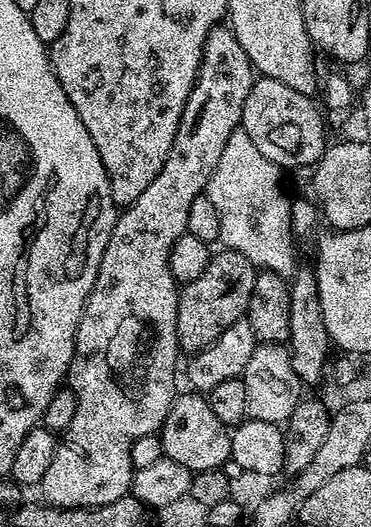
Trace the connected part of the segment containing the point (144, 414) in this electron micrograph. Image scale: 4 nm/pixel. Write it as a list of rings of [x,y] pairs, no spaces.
[[[224,24],[215,26],[210,36],[206,36],[200,71],[186,100],[186,108],[182,108],[178,132],[174,144],[170,144],[170,156],[166,156],[166,164],[162,164],[158,176],[150,180],[146,192],[117,217],[106,252],[102,252],[98,276],[80,317],[74,356],[66,375],[67,389],[72,390],[78,400],[78,412],[74,412],[70,428],[57,441],[54,460],[50,460],[50,468],[46,468],[46,476],[42,476],[38,487],[39,497],[47,505],[58,508],[105,506],[129,493],[134,473],[130,448],[134,448],[134,440],[157,433],[166,420],[166,412],[170,412],[172,399],[178,393],[176,325],[180,290],[172,275],[168,254],[178,236],[188,233],[190,204],[207,191],[210,176],[218,168],[218,160],[222,160],[226,140],[241,129],[242,104],[246,104],[246,96],[250,96],[253,81],[253,66],[234,32]]]

